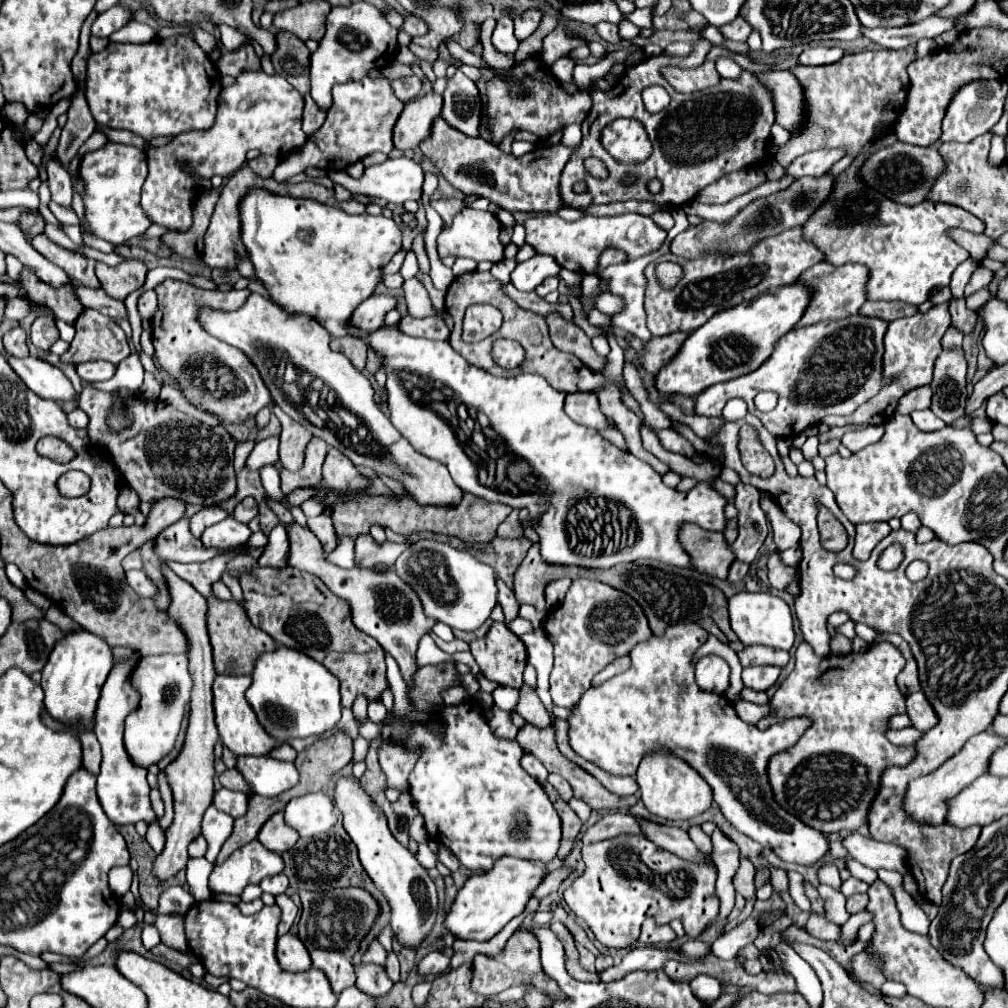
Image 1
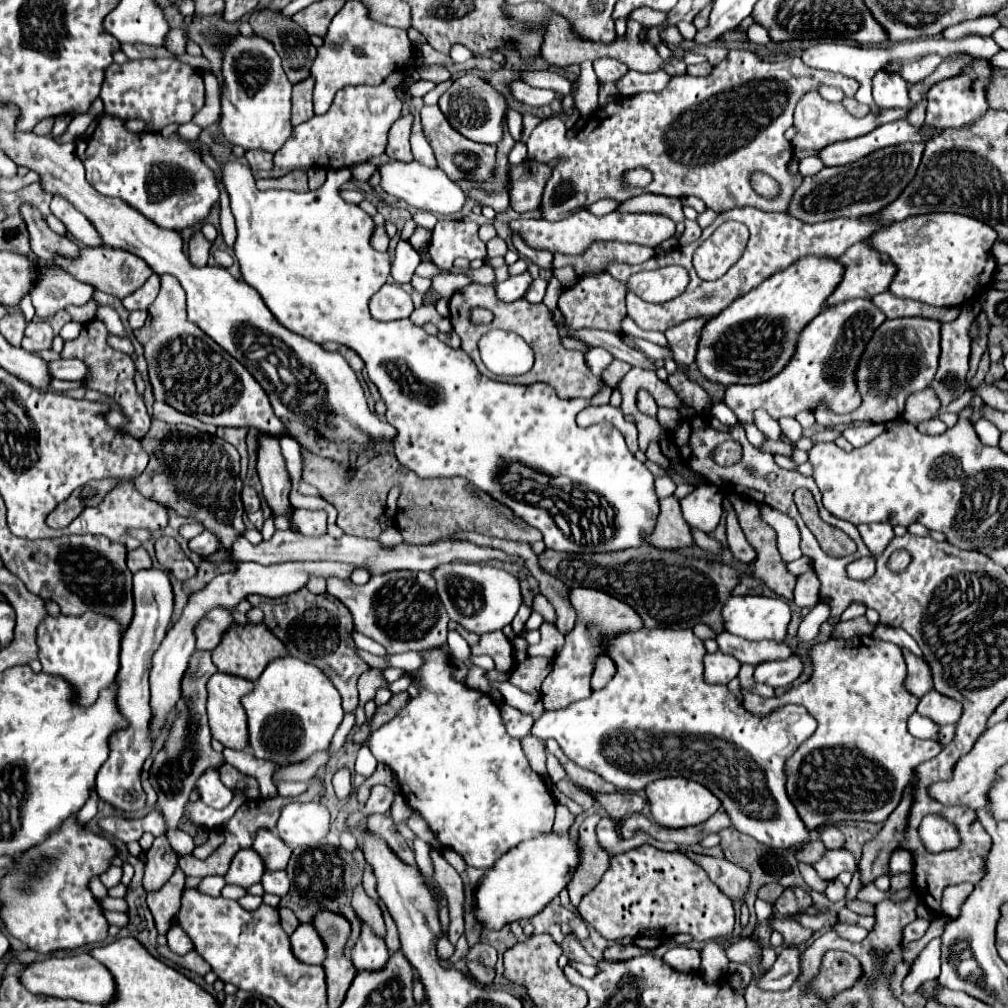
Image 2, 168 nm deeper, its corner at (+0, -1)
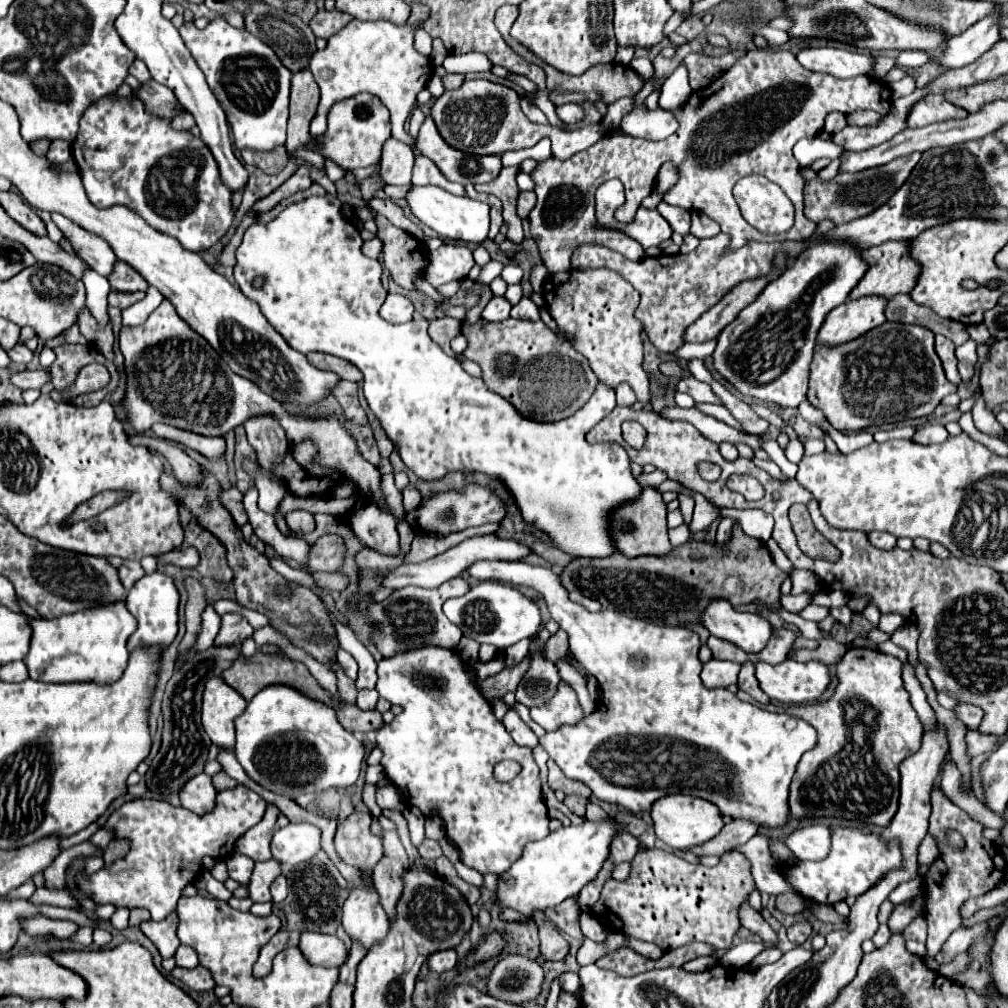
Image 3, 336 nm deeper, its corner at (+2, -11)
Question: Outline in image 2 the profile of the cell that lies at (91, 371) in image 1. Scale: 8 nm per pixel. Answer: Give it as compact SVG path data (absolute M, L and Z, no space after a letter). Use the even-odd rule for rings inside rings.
M55 360L49 362L49 370L53 372L53 378L59 380L83 380L83 376L89 374L89 368L81 360Z

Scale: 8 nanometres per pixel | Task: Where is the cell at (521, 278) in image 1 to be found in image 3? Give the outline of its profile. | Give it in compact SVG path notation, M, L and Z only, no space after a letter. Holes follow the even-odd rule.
M493 296L491 302L485 306L481 318L487 322L503 322L509 318L509 312L511 312L511 304L501 296Z

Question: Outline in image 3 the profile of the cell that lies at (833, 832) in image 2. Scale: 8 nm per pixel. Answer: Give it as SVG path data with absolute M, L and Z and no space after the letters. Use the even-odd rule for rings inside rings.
M823 824L803 826L791 832L785 844L799 860L823 860L831 848L831 832Z

